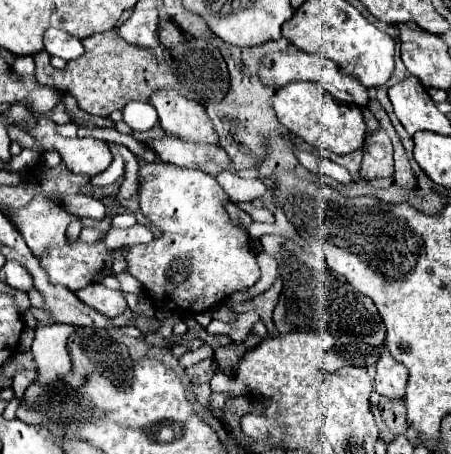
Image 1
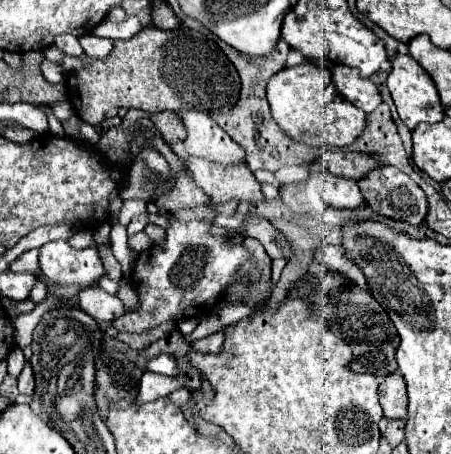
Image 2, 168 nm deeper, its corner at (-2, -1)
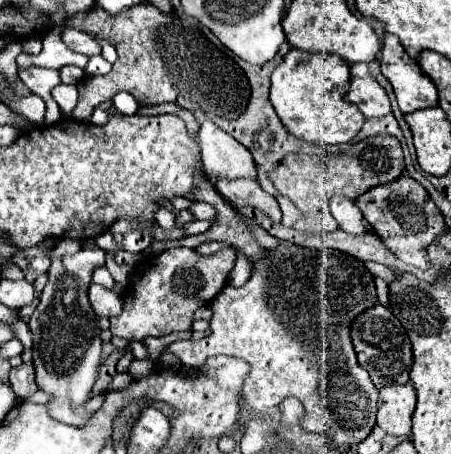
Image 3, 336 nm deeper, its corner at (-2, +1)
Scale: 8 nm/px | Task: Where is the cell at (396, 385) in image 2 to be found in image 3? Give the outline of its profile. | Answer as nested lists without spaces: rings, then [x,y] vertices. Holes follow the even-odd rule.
[[[412,384],[384,386],[378,394],[376,426],[390,436],[408,436],[416,408],[416,390]]]

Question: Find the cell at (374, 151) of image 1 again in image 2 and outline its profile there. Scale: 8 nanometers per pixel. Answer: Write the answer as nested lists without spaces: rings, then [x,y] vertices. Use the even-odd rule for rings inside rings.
[[[380,166],[376,170],[370,170],[358,182],[358,186],[360,186],[360,190],[366,198],[366,204],[374,212],[378,212],[382,216],[388,216],[388,218],[394,218],[394,220],[404,220],[404,222],[414,224],[414,226],[424,222],[424,216],[426,216],[426,210],[428,210],[424,192],[420,190],[420,186],[414,180],[410,180],[410,176],[396,170],[394,166]]]

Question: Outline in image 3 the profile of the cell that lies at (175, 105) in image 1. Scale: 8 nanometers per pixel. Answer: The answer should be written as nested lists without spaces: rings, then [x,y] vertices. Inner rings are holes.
[[[204,120],[196,140],[200,144],[204,170],[210,178],[256,178],[256,164],[250,150],[214,122]]]

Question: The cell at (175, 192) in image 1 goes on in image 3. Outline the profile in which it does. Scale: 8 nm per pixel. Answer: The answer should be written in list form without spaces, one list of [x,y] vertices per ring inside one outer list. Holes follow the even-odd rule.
[[[172,248],[158,254],[146,268],[140,266],[130,278],[124,308],[118,318],[110,318],[110,332],[126,340],[144,340],[146,336],[164,336],[178,330],[190,330],[194,310],[210,302],[226,284],[234,268],[236,252],[226,248],[214,256],[200,256],[188,248]]]

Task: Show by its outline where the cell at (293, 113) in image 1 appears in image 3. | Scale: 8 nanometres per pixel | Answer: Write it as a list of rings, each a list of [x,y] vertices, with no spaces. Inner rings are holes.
[[[292,48],[272,72],[270,102],[290,134],[312,144],[350,142],[364,124],[364,114],[346,100],[350,88],[350,64],[328,52],[304,52]]]

